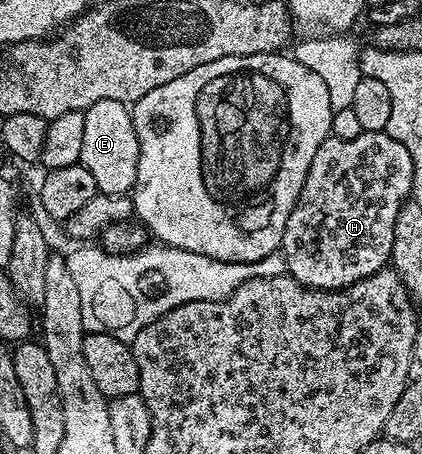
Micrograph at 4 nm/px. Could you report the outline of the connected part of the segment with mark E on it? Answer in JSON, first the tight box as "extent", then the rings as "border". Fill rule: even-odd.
{"extent":[80,101,138,195],"border":[[[94,101],[84,112],[86,125],[82,136],[80,166],[90,169],[94,185],[99,193],[126,195],[132,190],[138,177],[138,133],[134,133],[134,121],[129,104],[122,101]]]}

